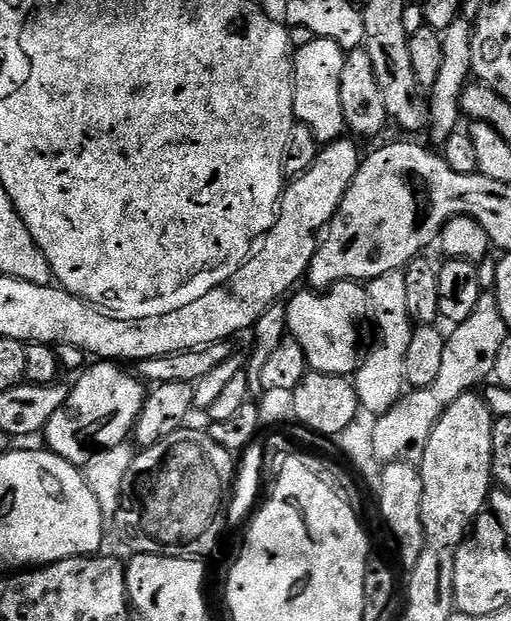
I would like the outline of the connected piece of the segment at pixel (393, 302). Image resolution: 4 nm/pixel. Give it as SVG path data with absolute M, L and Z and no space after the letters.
M397 270L376 277L366 284L369 313L375 321L379 339L375 347L360 362L353 382L361 406L377 416L394 407L403 395L407 348L413 330L413 322L407 311L407 287L404 272Z

